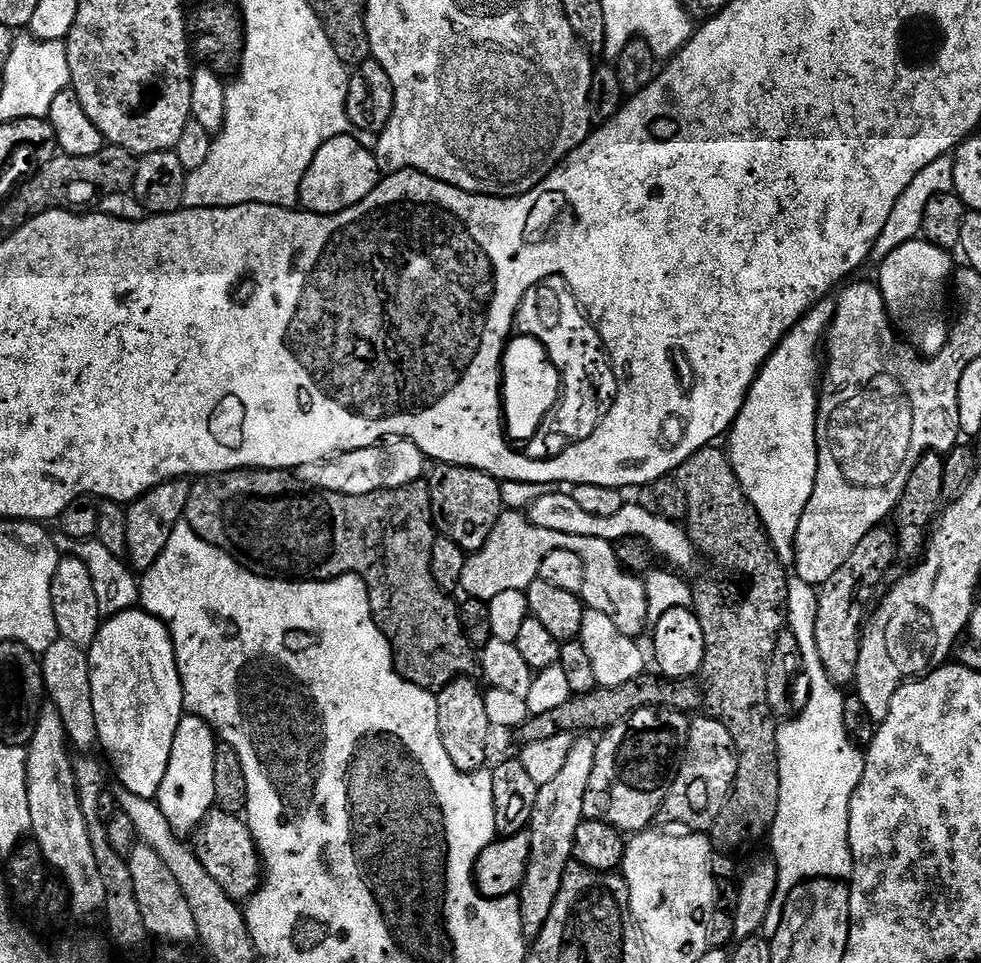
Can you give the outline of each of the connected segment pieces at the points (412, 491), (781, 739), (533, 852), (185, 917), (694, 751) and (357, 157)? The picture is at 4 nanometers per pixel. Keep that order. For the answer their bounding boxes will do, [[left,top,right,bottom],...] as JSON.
[[183,468,478,690],[762,578,865,938],[518,734,596,938],[126,843,196,944],[659,714,736,834],[299,135,382,216]]

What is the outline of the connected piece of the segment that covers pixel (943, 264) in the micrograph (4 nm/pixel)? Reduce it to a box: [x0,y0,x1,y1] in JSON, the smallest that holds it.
[878,238,954,358]

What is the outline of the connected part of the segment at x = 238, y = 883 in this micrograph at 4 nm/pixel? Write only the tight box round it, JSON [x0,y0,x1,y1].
[194,810,262,902]

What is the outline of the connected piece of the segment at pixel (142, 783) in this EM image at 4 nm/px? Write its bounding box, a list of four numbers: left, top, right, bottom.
[87,610,186,801]

